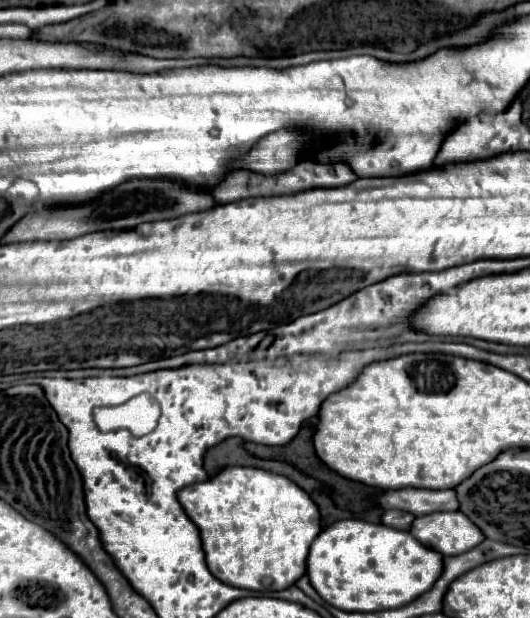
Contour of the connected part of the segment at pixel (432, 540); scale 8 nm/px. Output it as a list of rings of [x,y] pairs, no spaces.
[[[461,511],[431,513],[417,517],[411,527],[411,535],[425,547],[439,551],[441,555],[465,553],[485,539],[485,535],[463,515]]]

